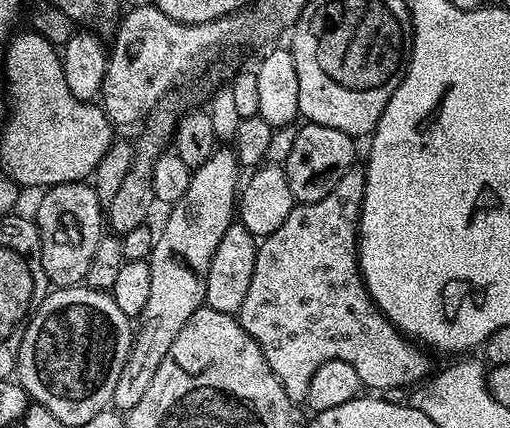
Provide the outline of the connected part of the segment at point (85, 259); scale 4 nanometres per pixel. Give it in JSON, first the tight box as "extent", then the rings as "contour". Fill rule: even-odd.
{"extent":[35,183,106,287],"contour":[[[73,183],[70,185],[54,185],[45,189],[45,198],[39,206],[35,223],[40,228],[42,267],[46,267],[49,282],[56,287],[81,284],[84,281],[86,271],[90,271],[90,259],[94,259],[94,250],[98,248],[102,230],[106,225],[106,213],[98,199],[95,188],[88,183]]]}

